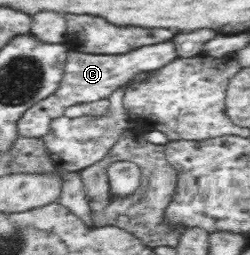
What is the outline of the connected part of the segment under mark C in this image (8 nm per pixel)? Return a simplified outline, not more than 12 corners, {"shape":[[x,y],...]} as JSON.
{"shape":[[172,42],[126,54],[70,50],[54,94],[17,122],[43,138],[69,106],[110,99],[176,58]]}

